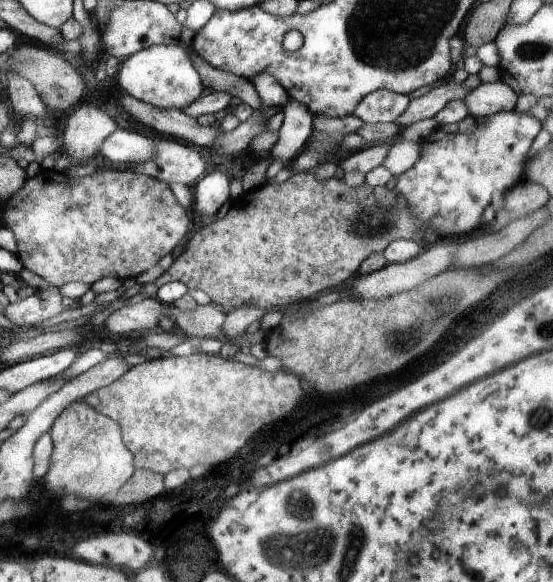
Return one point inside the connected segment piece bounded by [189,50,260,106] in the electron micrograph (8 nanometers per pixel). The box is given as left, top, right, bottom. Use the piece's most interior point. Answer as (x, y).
(216, 79)

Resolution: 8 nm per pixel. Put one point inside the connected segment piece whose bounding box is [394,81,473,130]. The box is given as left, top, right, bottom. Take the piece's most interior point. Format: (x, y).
(426, 106)

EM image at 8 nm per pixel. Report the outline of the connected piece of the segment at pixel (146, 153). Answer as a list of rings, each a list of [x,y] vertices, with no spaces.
[[[116,129],[101,142],[97,156],[110,163],[147,162],[153,158],[155,144],[137,132]]]

